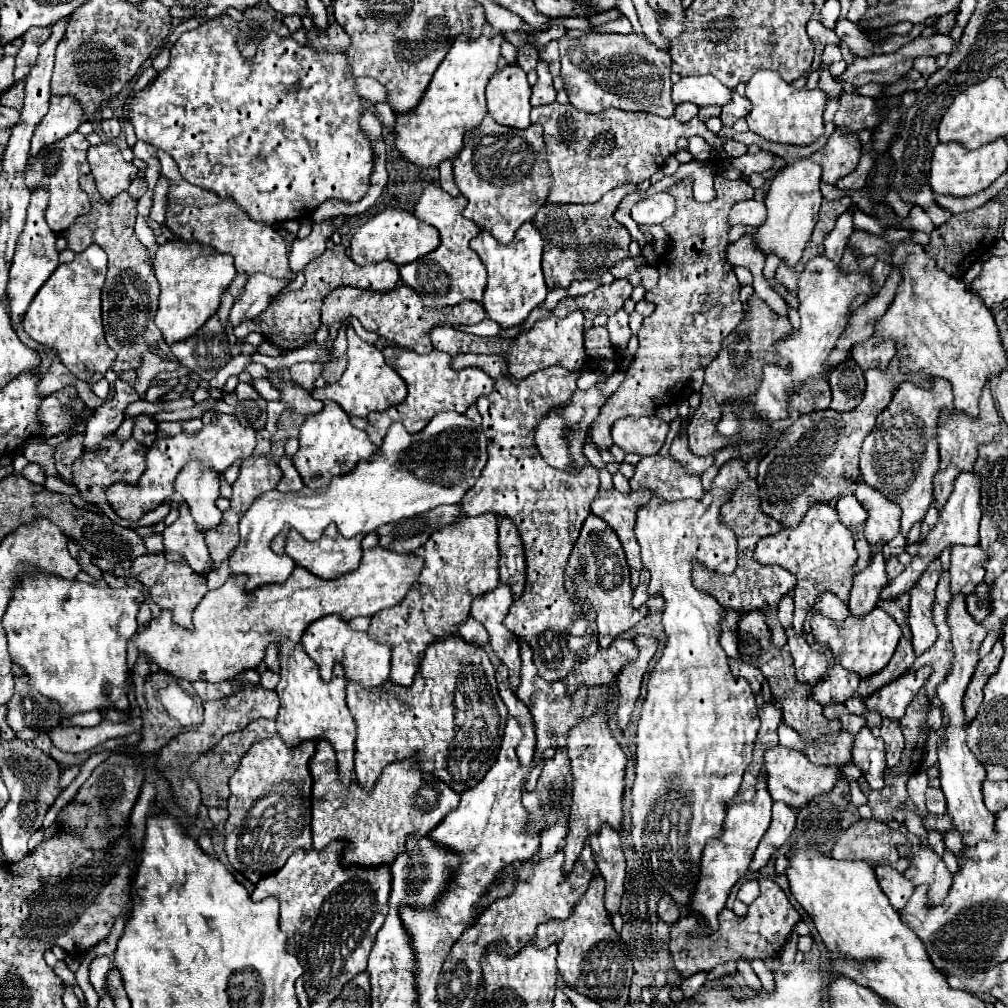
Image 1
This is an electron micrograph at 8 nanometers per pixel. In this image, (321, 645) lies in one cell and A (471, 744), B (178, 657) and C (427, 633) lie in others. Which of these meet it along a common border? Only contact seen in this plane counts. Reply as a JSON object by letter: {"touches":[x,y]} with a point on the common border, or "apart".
{"A":{"touches":[366,689]},"B":{"touches":[322,617]},"C":{"touches":[388,648]}}

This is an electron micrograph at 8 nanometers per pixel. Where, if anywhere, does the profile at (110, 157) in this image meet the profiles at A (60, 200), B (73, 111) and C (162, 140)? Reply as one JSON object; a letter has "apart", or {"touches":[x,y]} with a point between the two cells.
{"A":{"touches":[87,159]},"B":"apart","C":"apart"}

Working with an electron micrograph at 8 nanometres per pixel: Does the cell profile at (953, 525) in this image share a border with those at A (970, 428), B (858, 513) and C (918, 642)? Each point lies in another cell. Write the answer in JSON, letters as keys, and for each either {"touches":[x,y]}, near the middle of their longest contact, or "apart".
{"A":{"touches":[953,489]},"B":"apart","C":{"touches":[921,575]}}

